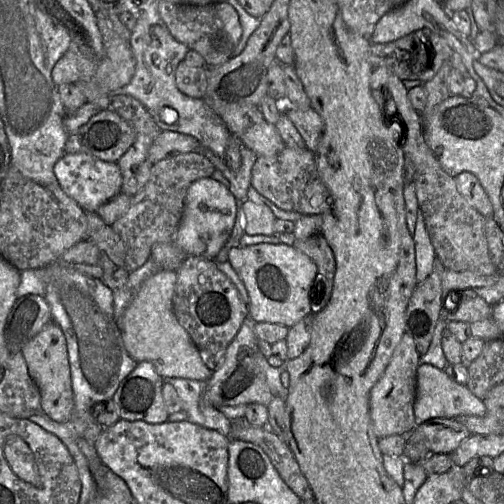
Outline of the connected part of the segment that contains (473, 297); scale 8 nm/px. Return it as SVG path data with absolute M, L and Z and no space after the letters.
M471 289L448 294L442 300L442 317L446 321L473 323L491 317L492 306Z

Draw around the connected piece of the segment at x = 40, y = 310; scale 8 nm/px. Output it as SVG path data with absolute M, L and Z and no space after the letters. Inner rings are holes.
M28 294L17 298L7 316L4 328L9 351L22 351L24 345L50 321L51 311L44 295Z

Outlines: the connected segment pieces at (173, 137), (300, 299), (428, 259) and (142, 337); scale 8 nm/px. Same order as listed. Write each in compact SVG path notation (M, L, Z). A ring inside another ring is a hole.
M162 130L151 145L148 155L153 164L167 157L197 151L200 142L193 136Z
M259 243L229 249L228 261L243 281L249 295L248 312L254 322L269 322L290 328L311 313L309 291L318 274L316 263L292 245Z
M421 209L417 212L416 229L412 234L416 252L416 279L422 283L434 269L436 254L426 229Z
M159 270L140 286L123 315L122 338L126 351L137 362L151 362L163 377L207 381L211 370L203 362L188 332L178 322L173 309L177 271Z

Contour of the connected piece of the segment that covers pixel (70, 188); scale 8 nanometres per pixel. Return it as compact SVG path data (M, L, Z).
M63 154L53 172L61 189L85 212L96 212L121 189L122 175L117 163L105 162L89 154Z

